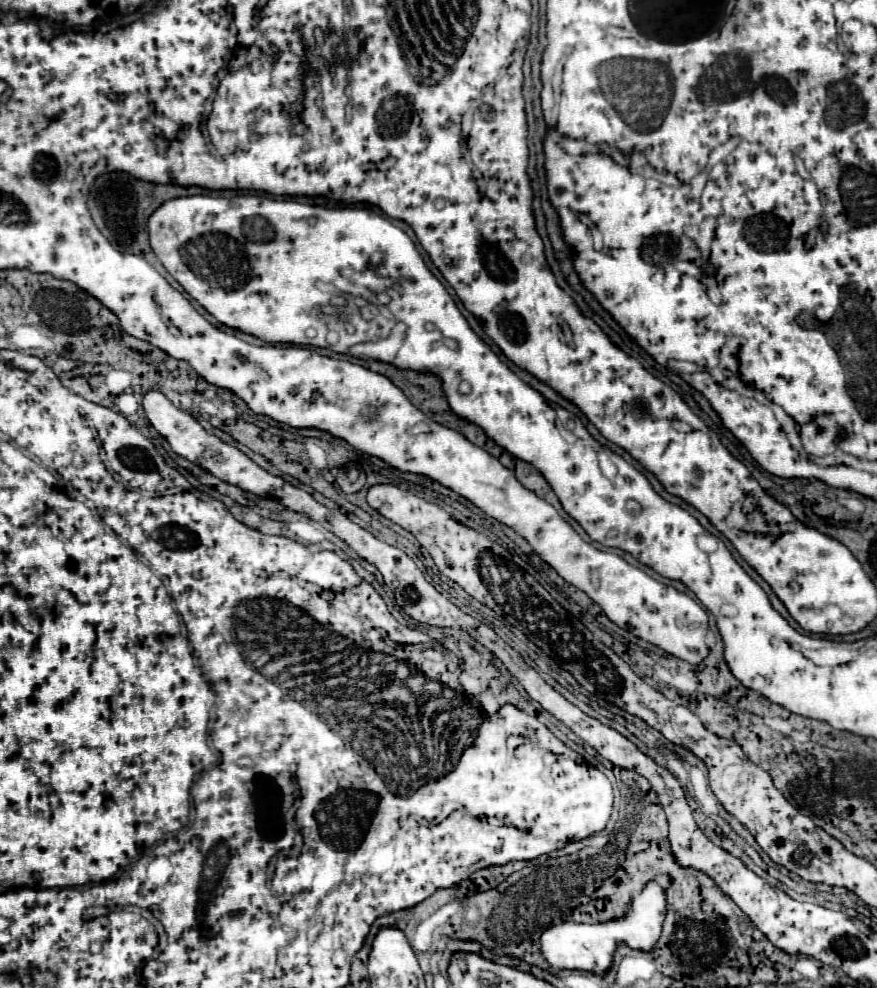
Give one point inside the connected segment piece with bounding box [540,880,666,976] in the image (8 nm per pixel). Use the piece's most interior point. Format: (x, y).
(569, 946)

